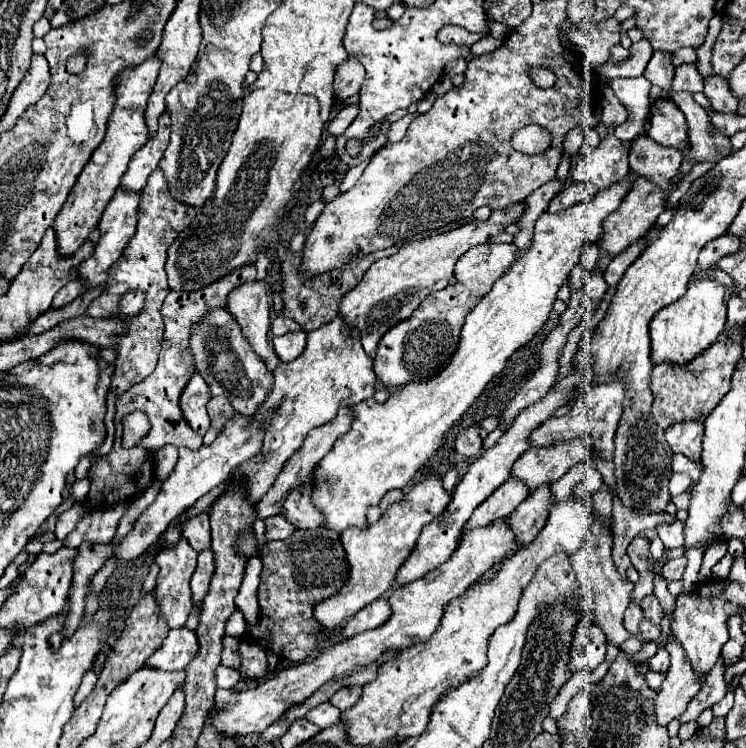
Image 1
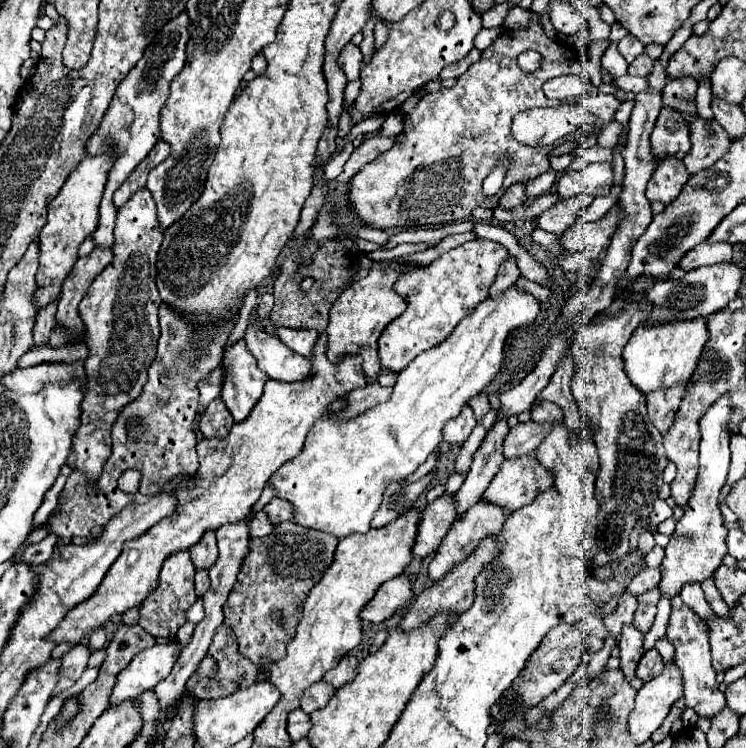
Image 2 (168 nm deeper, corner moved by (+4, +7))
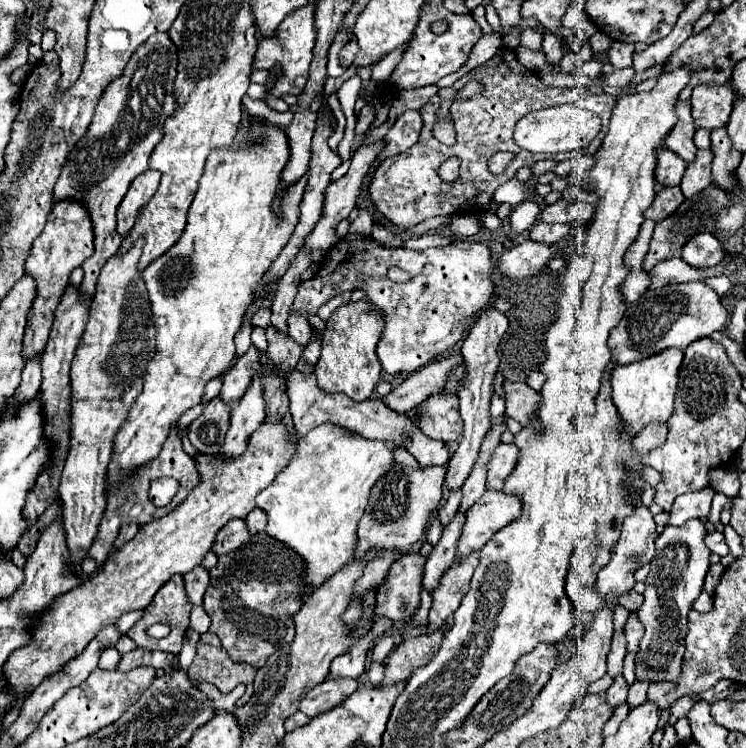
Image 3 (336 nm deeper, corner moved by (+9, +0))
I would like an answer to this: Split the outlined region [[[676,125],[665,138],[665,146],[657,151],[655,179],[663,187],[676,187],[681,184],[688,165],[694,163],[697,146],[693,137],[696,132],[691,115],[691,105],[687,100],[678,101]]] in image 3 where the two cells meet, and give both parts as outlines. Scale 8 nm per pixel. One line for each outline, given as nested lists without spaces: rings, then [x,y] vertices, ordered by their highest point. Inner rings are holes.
[[[687,100],[678,101],[676,106],[678,117],[676,125],[665,138],[665,146],[686,161],[687,165],[694,163],[697,146],[694,145],[693,137],[696,132],[691,115],[691,105]]]
[[[666,146],[657,151],[657,157],[656,181],[661,183],[663,187],[679,186],[687,169],[687,162],[682,161],[681,157],[672,153]]]

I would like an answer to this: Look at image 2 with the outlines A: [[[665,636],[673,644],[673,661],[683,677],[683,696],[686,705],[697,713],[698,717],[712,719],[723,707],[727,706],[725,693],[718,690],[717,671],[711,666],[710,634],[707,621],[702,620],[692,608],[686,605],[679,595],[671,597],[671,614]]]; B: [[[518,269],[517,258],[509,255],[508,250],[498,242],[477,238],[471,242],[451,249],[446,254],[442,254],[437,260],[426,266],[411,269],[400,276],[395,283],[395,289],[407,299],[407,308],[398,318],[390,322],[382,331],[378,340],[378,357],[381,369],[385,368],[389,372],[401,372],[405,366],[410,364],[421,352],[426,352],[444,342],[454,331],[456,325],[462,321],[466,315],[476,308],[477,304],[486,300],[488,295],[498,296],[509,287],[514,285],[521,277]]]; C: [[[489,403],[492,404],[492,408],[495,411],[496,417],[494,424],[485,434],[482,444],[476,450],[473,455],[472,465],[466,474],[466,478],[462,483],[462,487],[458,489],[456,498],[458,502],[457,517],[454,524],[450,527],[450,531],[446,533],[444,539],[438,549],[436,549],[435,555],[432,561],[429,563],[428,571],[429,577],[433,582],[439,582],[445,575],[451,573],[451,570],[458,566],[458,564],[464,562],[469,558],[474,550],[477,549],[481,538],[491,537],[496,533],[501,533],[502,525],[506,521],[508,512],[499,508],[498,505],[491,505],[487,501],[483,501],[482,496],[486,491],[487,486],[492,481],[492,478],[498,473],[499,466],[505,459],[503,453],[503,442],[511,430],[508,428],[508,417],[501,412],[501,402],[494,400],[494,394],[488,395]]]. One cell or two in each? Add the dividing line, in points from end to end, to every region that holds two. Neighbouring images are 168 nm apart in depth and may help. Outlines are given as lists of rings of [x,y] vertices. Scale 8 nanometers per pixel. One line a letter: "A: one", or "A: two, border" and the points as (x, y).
A: one
B: two, border (508, 254), (495, 273), (489, 288), (490, 294)
C: two, border (481, 499), (469, 507), (458, 517)

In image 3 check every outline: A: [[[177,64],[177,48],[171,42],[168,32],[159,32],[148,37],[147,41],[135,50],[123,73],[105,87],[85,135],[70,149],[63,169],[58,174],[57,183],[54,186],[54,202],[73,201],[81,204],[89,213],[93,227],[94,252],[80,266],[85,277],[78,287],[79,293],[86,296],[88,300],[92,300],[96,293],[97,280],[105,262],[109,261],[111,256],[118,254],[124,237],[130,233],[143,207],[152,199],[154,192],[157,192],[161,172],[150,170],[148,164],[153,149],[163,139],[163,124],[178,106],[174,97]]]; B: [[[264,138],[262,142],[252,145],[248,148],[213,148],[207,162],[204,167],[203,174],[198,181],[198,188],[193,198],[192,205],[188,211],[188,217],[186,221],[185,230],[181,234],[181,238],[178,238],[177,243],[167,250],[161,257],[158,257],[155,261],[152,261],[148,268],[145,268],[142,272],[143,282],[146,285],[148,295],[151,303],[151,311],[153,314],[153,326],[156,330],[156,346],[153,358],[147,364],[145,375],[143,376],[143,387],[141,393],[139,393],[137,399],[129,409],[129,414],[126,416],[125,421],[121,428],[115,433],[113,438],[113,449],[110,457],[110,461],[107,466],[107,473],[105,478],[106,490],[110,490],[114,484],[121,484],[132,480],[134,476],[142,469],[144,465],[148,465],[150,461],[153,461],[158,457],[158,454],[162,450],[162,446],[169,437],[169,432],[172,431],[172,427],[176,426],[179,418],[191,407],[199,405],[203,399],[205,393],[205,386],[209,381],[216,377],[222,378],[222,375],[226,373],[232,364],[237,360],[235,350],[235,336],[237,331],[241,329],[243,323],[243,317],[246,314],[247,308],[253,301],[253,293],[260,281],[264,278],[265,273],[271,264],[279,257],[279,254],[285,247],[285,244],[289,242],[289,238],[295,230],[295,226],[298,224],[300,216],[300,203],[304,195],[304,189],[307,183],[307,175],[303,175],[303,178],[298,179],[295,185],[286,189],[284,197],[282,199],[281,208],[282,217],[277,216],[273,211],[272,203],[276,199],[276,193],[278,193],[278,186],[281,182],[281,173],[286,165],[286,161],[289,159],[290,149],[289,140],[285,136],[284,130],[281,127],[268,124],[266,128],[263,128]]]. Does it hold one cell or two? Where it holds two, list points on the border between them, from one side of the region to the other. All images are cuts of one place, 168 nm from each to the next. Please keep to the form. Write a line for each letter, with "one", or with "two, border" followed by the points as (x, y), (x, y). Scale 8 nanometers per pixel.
A: two, border (148, 170), (144, 170), (129, 184), (116, 209), (115, 228), (123, 237)
B: one

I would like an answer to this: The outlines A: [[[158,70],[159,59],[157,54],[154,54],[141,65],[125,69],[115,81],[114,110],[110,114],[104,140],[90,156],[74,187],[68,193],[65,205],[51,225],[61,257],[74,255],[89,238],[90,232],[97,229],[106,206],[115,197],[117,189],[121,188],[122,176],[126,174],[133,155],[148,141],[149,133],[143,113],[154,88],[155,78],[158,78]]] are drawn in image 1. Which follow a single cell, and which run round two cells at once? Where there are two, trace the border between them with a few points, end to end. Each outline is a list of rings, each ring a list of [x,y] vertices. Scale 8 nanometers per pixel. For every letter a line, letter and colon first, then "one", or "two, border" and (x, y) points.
A: one

